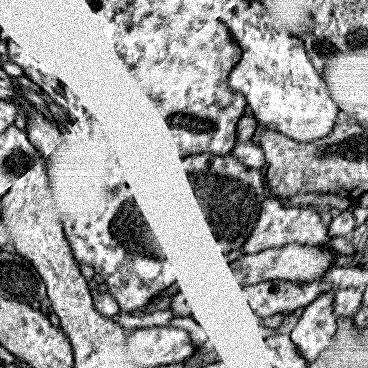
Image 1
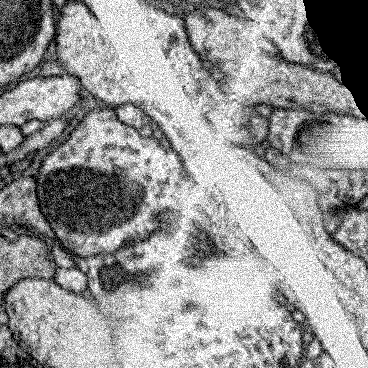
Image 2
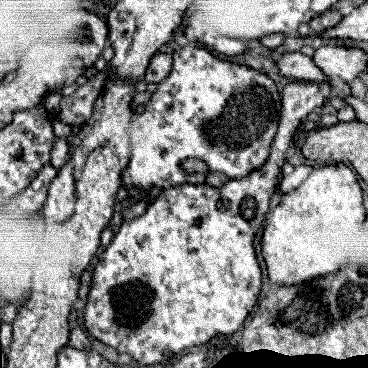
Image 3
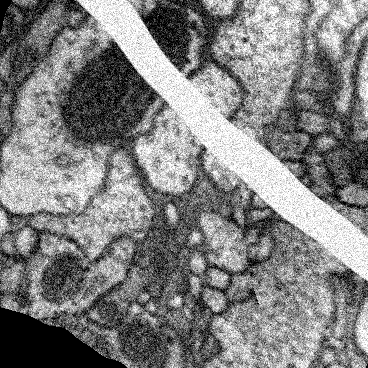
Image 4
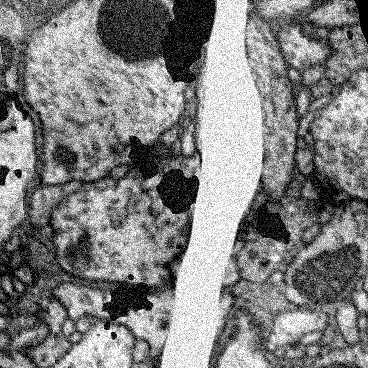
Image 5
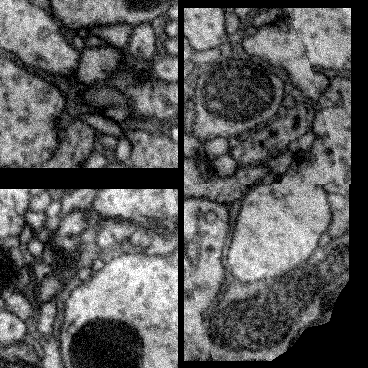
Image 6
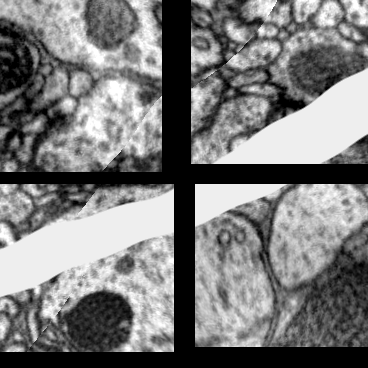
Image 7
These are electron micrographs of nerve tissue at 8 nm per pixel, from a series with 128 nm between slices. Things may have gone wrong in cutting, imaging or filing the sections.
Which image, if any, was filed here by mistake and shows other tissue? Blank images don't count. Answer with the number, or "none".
4

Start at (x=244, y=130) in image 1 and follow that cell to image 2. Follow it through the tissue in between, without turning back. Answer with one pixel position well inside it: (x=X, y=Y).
(x=71, y=279)

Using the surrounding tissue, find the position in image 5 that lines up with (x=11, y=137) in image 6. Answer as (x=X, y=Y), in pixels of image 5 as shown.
(x=112, y=210)

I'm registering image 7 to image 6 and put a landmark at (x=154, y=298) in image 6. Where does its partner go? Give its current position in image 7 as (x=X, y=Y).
(x=145, y=266)

